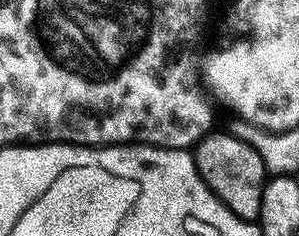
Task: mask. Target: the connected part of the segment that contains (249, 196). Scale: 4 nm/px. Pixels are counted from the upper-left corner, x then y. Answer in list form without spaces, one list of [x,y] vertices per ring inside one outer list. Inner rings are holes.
[[[209,133],[196,144],[194,158],[196,168],[214,194],[240,219],[259,220],[262,209],[262,193],[266,182],[266,170],[262,157],[243,140],[227,133]]]

